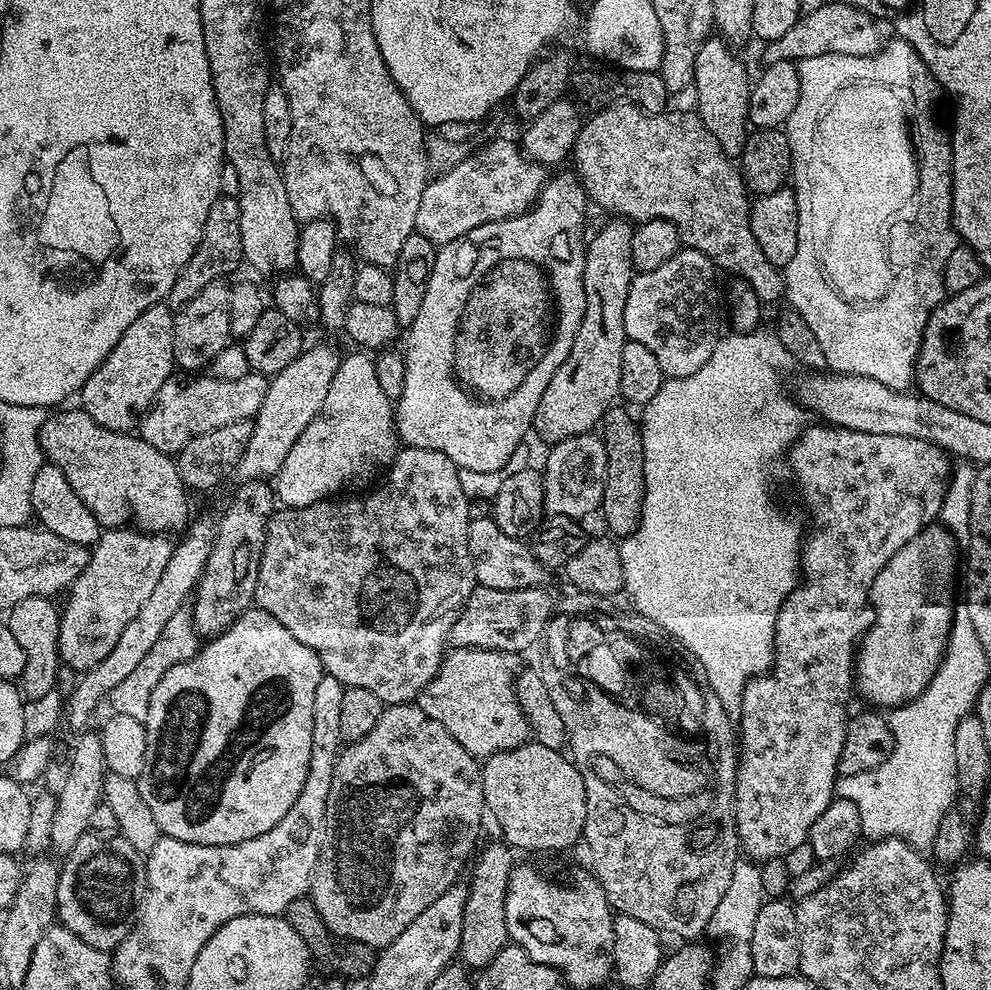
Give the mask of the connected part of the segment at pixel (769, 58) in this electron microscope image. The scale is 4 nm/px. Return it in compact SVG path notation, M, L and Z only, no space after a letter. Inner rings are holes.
M830 2L819 10L806 12L801 15L794 26L790 26L787 34L782 38L767 41L763 45L765 65L774 62L803 62L814 58L818 54L854 54L855 56L872 56L882 47L880 28L875 19L867 16L862 10L850 6L847 2Z

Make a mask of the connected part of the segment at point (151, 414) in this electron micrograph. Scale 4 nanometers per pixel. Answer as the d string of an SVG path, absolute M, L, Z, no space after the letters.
M249 371L247 376L237 380L216 380L210 374L200 374L197 380L184 380L179 384L176 378L170 379L158 390L156 401L144 413L138 435L150 446L169 454L179 454L198 434L206 434L226 422L252 420L266 398L269 381L259 372Z

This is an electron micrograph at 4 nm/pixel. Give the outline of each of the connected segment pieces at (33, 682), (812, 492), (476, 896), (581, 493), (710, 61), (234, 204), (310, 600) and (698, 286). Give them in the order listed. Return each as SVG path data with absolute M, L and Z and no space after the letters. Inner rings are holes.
M35 596L16 603L6 616L10 632L21 645L26 654L26 665L18 681L21 695L27 700L42 698L43 695L55 691L58 670L62 668L60 651L57 646L58 630L60 629L59 609L52 604L49 597Z
M827 422L816 423L820 424L814 425L813 428L812 425L805 427L804 431L800 433L800 437L792 443L786 453L786 461L788 460L789 466L792 467L792 476L796 479L796 488L800 491L800 496L804 499L804 504L808 507L813 522L816 523L816 529L809 536L807 533L802 544L800 558L802 579L784 600L776 619L776 654L771 669L749 680L744 691L742 710L738 717L740 765L736 775L736 802L734 805L736 833L740 839L743 855L756 862L779 860L786 854L790 854L790 850L794 850L794 846L807 844L810 826L814 826L814 822L818 822L818 814L822 814L822 810L826 810L826 806L830 806L830 802L836 796L842 742L846 742L846 726L850 719L849 713L844 713L844 707L847 706L848 699L854 696L854 653L857 651L858 641L872 625L870 607L872 583L878 570L882 570L882 566L886 566L886 562L890 562L890 558L894 558L894 554L898 554L898 550L902 550L902 546L906 546L906 542L910 542L910 538L917 536L925 526L931 525L939 517L944 495L948 493L950 487L949 457L944 449L930 442L898 434L868 434L862 430L838 428Z
M504 842L488 844L483 848L484 845L475 853L474 863L470 868L472 880L470 879L468 884L458 953L459 959L472 970L483 970L510 943L506 930L506 894L514 867L514 861L512 861L514 852Z
M595 431L566 438L547 449L548 461L542 467L544 510L548 516L566 515L579 521L604 503L606 446Z
M710 38L698 50L698 58L694 62L694 78L692 88L696 92L694 111L700 120L714 134L718 146L729 158L739 158L750 135L748 122L748 90L750 75L744 64L736 56L737 53L727 42L719 38Z
M217 196L214 206L210 206L210 214L206 218L206 230L202 230L202 242L194 254L190 254L190 262L182 266L182 274L170 286L167 305L173 310L182 309L203 287L215 280L223 281L244 260L242 250L242 218L240 202L235 196Z
M401 447L397 451L390 467L387 469L388 477L381 488L376 488L372 496L364 496L361 500L340 500L344 498L329 498L319 500L310 506L301 508L285 508L273 511L268 517L268 529L266 530L266 542L262 550L262 562L258 570L258 586L256 587L255 607L266 610L298 642L310 646L318 654L324 671L327 675L338 678L345 688L361 688L370 690L370 694L380 695L380 701L386 706L389 704L411 704L423 692L424 687L435 678L440 669L440 664L445 658L446 647L452 634L451 623L428 624L439 616L455 614L464 607L464 603L470 598L470 594L478 586L474 574L474 562L468 545L468 526L470 515L468 507L470 501L468 495L462 490L460 481L460 469L446 454L438 450L426 450L425 448Z
M685 247L658 270L633 275L630 294L626 294L624 335L642 342L658 358L665 377L698 374L710 362L710 354L714 354L714 346L722 335L722 296L716 293L716 276L718 269L706 254Z

